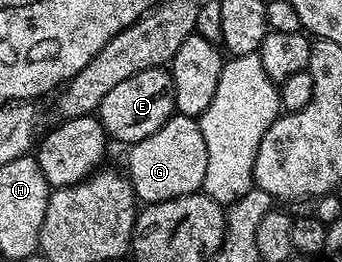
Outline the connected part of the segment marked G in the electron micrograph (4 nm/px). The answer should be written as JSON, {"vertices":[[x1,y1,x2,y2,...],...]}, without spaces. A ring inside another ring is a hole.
{"vertices":[[174,113,163,128,130,147,127,177,138,201,149,205,179,196,198,193,207,174,207,146,200,123,191,117]]}

